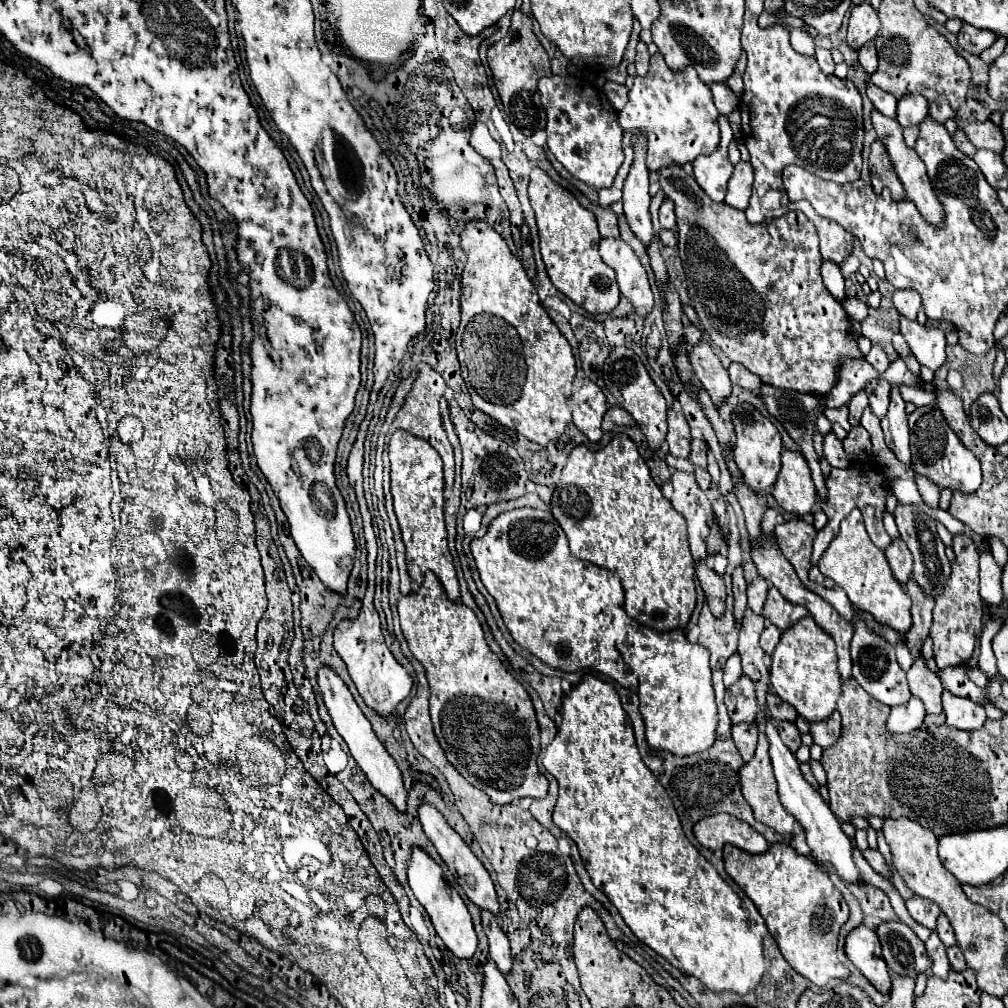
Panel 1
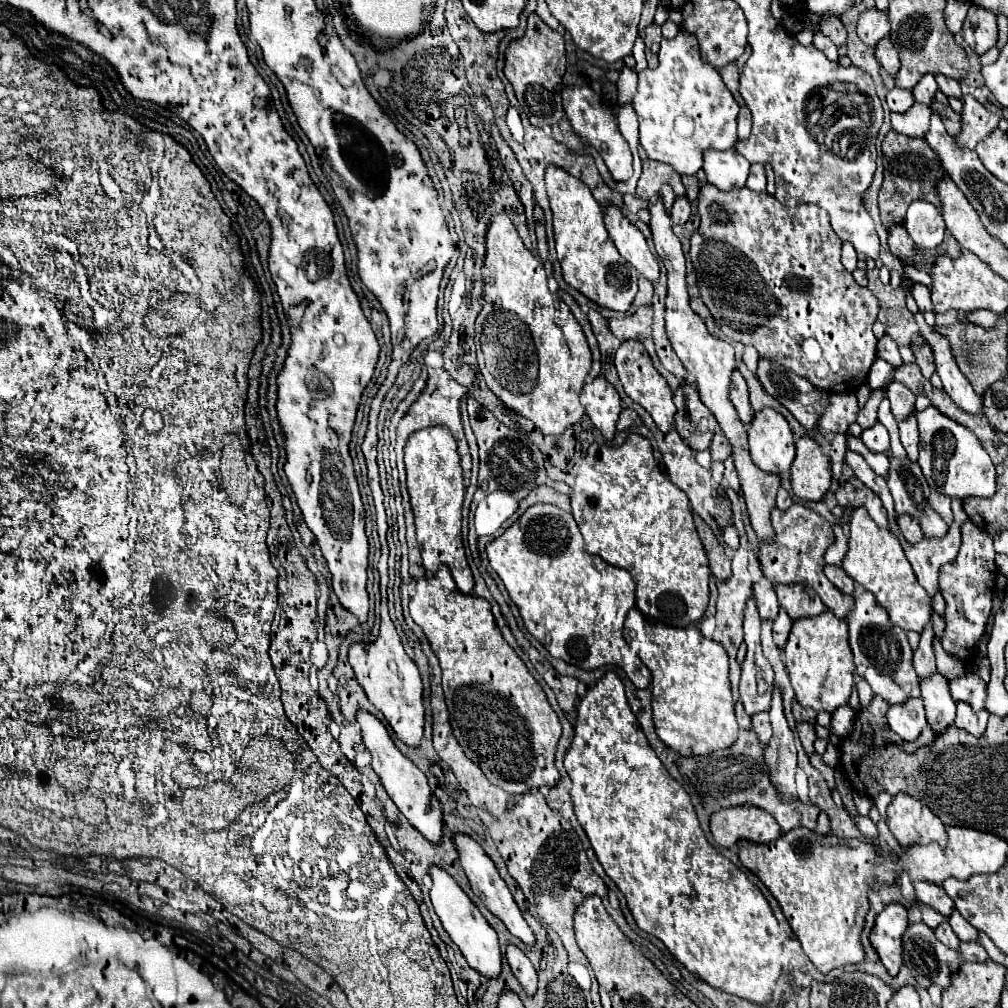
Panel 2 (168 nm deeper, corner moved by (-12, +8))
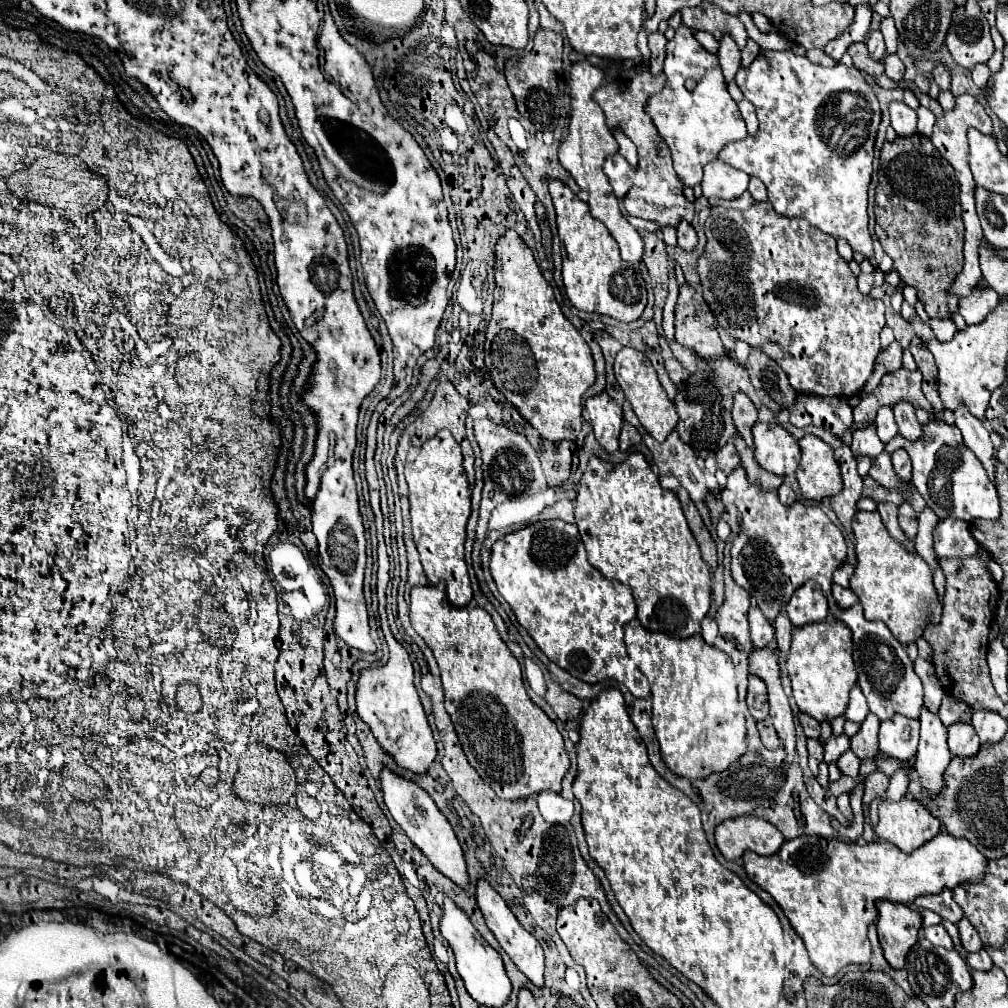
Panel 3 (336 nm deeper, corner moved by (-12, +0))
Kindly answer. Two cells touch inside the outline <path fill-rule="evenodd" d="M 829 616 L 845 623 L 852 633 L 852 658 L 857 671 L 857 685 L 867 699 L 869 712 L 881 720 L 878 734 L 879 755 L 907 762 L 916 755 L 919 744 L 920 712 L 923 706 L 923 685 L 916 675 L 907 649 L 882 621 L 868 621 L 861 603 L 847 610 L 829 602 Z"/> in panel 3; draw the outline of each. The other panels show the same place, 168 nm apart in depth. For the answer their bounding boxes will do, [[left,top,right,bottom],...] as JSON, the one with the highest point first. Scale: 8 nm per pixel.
[[829,600,924,721],[878,715,920,762]]

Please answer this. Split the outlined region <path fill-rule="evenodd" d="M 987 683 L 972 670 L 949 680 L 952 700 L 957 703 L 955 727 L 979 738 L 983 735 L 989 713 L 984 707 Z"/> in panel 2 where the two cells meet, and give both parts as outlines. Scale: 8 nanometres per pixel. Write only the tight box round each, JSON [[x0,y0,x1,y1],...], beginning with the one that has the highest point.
[[949,670,987,712],[953,702,989,738]]

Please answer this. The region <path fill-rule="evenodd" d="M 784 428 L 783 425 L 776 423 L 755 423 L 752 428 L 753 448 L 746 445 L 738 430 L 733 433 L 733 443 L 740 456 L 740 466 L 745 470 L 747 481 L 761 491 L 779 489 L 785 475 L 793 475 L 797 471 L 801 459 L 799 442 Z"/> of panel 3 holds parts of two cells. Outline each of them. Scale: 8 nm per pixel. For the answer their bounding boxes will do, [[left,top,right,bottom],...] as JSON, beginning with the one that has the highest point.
[[753,423,801,478],[733,430,783,492]]

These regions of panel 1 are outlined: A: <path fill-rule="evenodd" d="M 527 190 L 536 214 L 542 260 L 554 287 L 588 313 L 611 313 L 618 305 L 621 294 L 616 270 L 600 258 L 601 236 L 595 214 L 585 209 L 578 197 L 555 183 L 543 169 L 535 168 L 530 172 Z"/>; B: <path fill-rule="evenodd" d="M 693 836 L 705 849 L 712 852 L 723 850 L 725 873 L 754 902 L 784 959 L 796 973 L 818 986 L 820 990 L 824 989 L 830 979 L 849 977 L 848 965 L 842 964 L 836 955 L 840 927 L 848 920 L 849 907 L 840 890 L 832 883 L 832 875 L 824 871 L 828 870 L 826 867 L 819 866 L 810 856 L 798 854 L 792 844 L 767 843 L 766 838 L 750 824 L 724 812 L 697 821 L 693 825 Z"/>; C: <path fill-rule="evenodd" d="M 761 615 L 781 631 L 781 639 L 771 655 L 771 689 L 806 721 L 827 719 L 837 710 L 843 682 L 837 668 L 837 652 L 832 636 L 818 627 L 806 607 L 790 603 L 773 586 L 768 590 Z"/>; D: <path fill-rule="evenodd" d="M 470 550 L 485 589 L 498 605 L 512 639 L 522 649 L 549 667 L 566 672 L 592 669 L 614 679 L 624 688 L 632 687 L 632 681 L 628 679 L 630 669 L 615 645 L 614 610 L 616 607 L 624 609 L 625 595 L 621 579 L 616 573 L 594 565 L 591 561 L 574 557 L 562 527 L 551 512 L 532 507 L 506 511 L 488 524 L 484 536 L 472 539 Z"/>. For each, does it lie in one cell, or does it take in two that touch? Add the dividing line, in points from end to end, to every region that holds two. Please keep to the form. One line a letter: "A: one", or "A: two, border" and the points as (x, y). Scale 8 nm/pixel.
A: one
B: two, border (769, 844), (763, 852), (758, 853), (747, 852), (728, 843), (723, 849)
C: two, border (808, 614), (794, 623), (781, 632)
D: one

